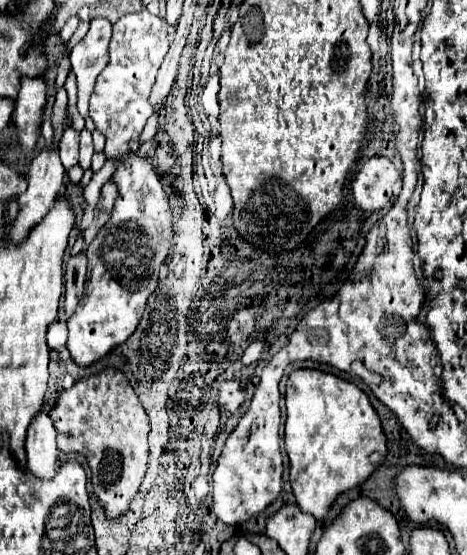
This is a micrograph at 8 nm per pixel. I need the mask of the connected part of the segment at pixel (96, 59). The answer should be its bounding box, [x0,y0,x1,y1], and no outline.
[72,17,112,117]

